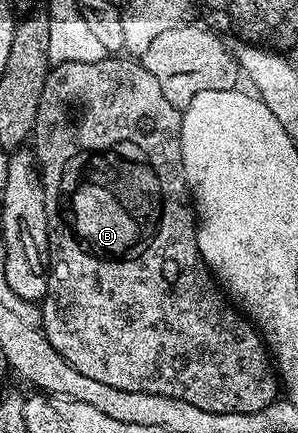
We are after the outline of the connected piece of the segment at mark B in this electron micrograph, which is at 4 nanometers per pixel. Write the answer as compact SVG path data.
M108 55L97 63L61 63L54 66L45 79L45 91L41 91L41 103L37 107L37 119L33 130L33 152L43 178L45 211L47 212L47 243L49 268L47 293L41 302L43 322L41 328L49 343L81 375L97 379L109 387L134 393L152 393L181 399L201 407L210 413L256 413L277 400L281 385L273 358L256 326L228 298L220 288L210 269L203 262L197 247L197 218L189 200L187 180L183 174L181 151L181 127L183 114L161 91L157 79L145 71L142 60L127 55Z

